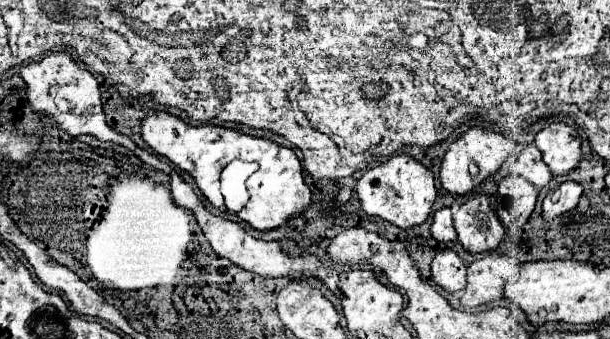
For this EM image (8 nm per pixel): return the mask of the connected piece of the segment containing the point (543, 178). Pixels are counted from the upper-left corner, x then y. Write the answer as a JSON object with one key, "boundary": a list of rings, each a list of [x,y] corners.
{"boundary":[[[533,143],[523,147],[523,151],[519,153],[517,163],[511,169],[511,173],[517,173],[517,175],[525,177],[533,187],[537,187],[537,191],[541,191],[543,187],[547,187],[549,181],[551,181],[551,177],[553,177],[551,171],[549,171],[549,167],[541,159],[541,153],[537,151],[537,147]]]}

